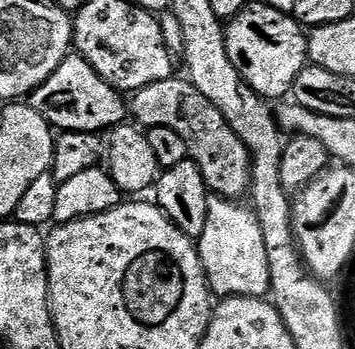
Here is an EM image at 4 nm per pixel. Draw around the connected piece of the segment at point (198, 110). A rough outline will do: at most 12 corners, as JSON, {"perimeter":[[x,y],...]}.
{"perimeter":[[187,78],[130,99],[144,129],[174,129],[213,196],[240,201],[252,154]]}

